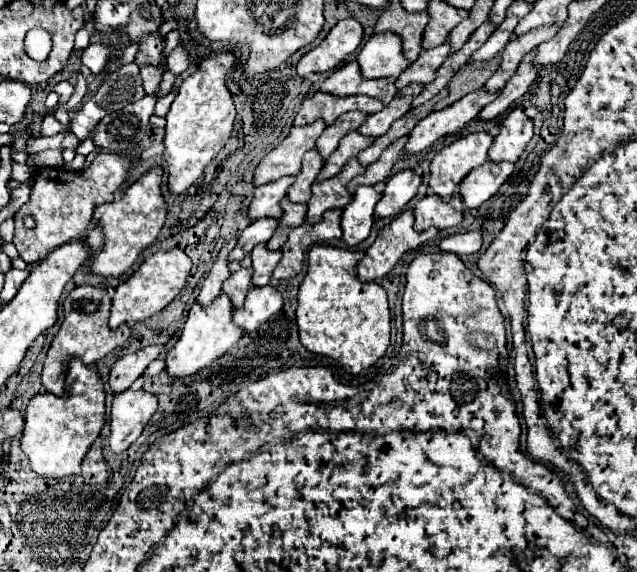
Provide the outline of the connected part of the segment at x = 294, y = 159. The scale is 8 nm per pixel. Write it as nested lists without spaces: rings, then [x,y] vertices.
[[[322,120],[310,122],[306,126],[292,126],[284,142],[260,162],[256,170],[256,186],[278,180],[282,176],[296,176],[298,170],[302,170],[302,156],[310,148],[314,148],[324,128],[326,128],[326,122]]]

